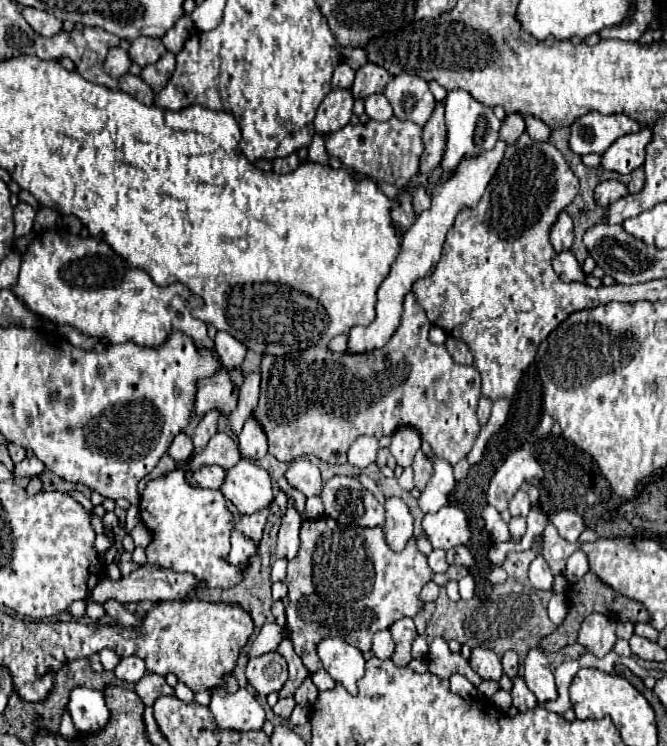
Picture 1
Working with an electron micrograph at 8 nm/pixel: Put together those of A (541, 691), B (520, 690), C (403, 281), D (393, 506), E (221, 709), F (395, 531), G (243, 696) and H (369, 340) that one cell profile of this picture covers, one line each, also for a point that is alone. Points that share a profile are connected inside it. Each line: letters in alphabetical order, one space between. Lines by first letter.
A
B
C H
D F
E G

